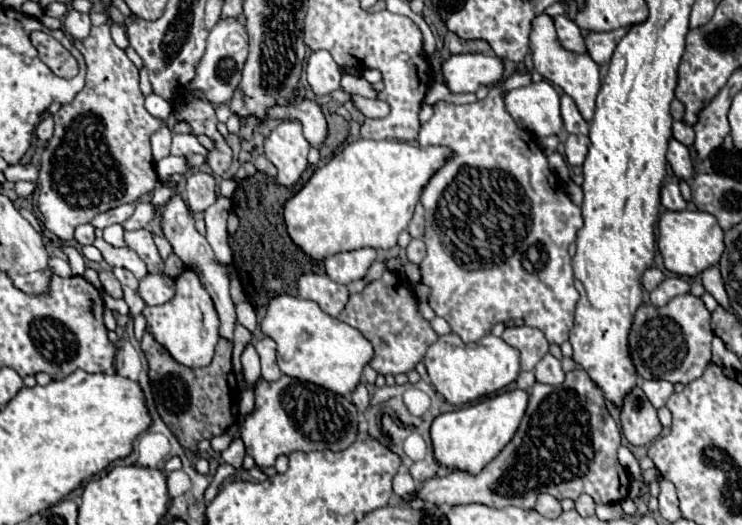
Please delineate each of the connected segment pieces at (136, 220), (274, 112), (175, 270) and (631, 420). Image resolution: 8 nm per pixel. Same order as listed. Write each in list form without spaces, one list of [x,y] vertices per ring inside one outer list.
[[[139,203],[135,213],[123,223],[125,231],[133,231],[133,229],[143,229],[151,219],[155,217],[155,209],[151,203]]]
[[[299,99],[291,105],[275,105],[275,109],[269,109],[269,119],[299,119],[303,125],[305,139],[311,143],[311,147],[319,149],[327,137],[327,121],[321,111],[321,107],[315,101]]]
[[[171,253],[167,259],[165,259],[165,275],[169,275],[169,277],[177,277],[181,271],[185,271],[187,269],[187,265],[175,255],[175,253]]]
[[[639,385],[623,401],[621,423],[625,437],[631,445],[649,445],[663,431],[657,417],[657,409],[651,405]]]

